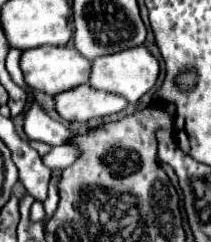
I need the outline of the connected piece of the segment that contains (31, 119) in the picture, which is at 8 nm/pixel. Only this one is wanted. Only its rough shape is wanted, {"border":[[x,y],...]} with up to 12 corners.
{"border":[[37,100],[25,112],[25,134],[59,146],[79,132],[49,118]]}

